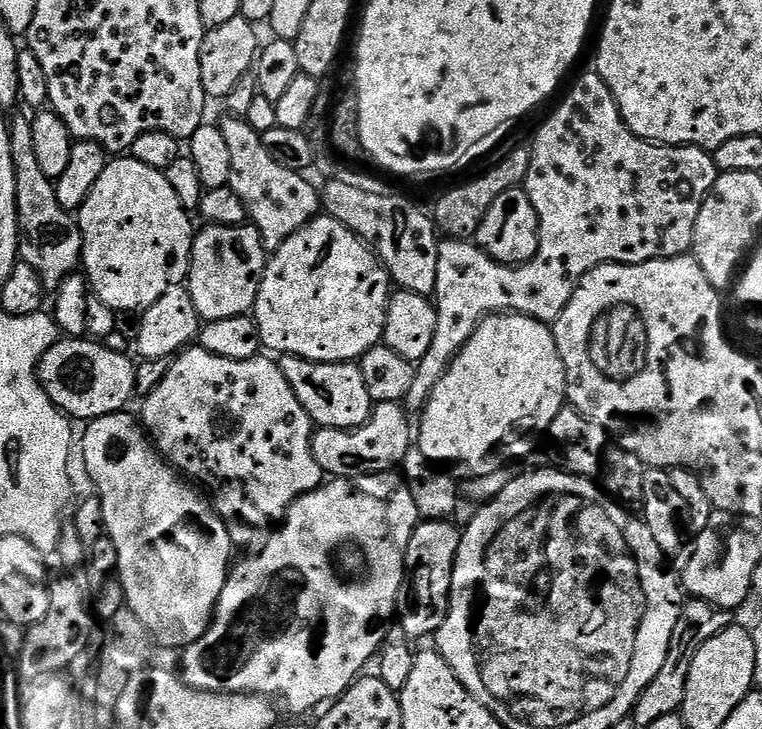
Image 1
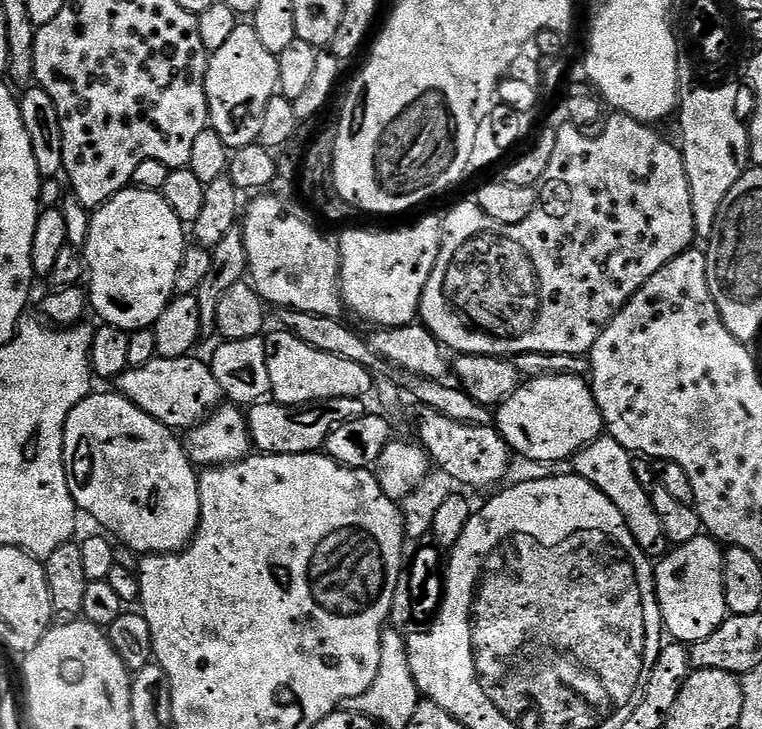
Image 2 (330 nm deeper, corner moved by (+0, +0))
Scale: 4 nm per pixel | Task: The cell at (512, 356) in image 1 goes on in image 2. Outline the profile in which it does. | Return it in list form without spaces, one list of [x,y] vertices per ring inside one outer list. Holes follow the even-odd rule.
[[[545,375],[525,379],[495,409],[494,424],[504,435],[504,440],[513,453],[525,456],[526,459],[551,462],[571,460],[581,448],[594,442],[605,431],[604,419],[592,393],[591,383],[584,376],[576,375]]]

